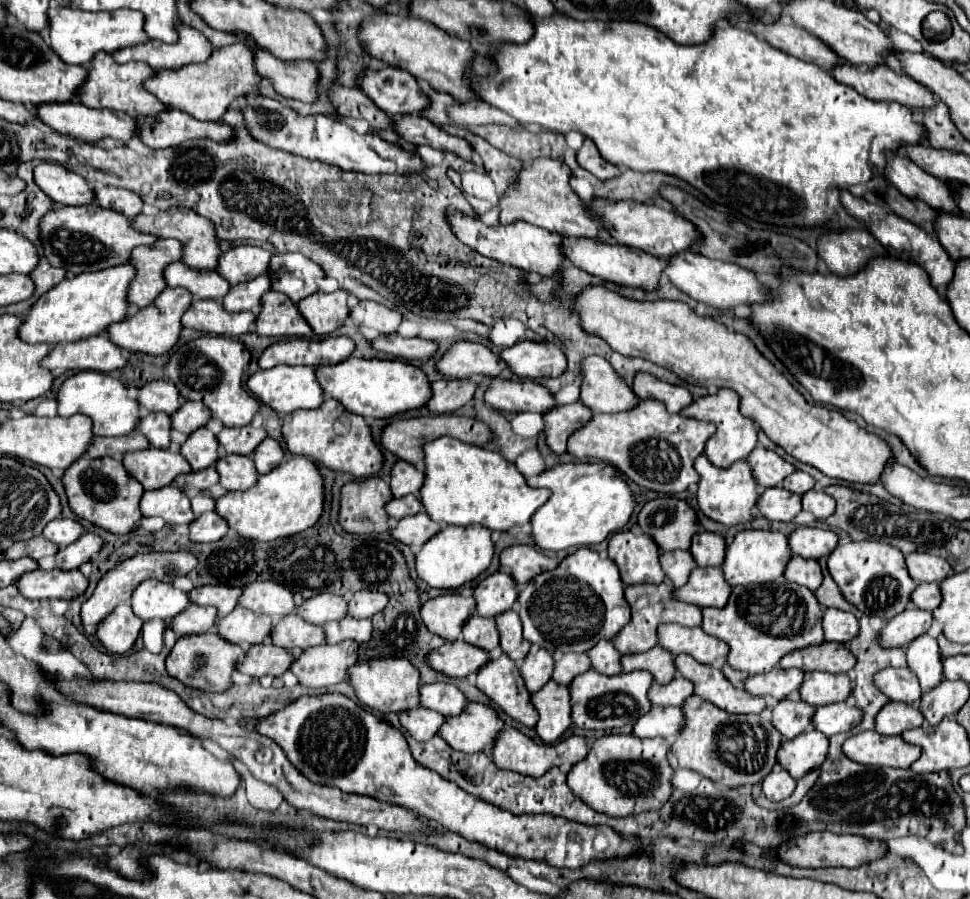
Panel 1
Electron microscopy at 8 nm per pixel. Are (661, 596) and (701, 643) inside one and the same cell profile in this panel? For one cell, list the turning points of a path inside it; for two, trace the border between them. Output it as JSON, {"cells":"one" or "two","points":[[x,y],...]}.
{"cells":"two","points":[[658,644],[657,629],[662,624],[678,623],[682,626],[687,626],[690,628],[701,627]]}

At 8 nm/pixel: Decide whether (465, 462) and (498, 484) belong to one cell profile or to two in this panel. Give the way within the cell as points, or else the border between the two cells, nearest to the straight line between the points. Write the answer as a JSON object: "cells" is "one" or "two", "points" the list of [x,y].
{"cells":"one","points":[[485,480]]}

